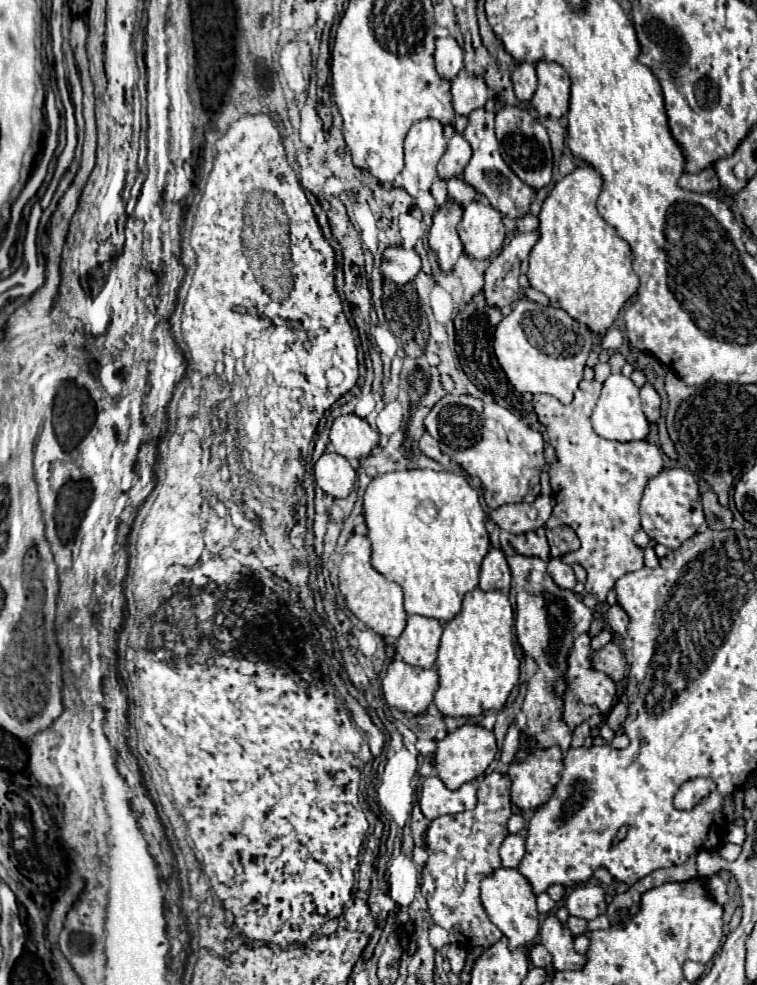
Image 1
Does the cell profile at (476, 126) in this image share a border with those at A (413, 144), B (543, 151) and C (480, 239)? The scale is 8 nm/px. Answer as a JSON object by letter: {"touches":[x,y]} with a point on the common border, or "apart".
{"A":"apart","B":{"touches":[504,159]},"C":{"touches":[494,207]}}

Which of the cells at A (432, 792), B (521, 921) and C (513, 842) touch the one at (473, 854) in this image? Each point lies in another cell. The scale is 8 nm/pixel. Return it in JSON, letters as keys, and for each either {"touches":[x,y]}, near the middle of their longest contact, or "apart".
{"A":{"touches":[463,810]},"B":{"touches":[482,905]},"C":{"touches":[500,847]}}

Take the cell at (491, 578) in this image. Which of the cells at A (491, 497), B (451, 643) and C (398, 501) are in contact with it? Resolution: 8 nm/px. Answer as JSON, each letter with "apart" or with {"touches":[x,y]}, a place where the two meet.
{"A":"apart","B":{"touches":[492,589]},"C":{"touches":[480,566]}}

